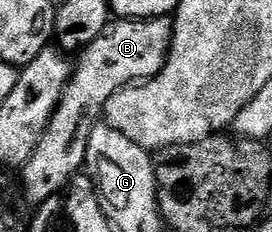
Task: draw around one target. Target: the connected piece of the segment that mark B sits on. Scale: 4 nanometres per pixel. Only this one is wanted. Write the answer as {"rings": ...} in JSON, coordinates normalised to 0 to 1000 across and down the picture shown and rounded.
{"rings":[[[566,69],[555,86],[404,82],[379,147],[294,228],[298,263],[279,263],[265,297],[129,664],[70,728],[77,828],[99,875],[147,888],[250,810],[268,763],[313,724],[320,612],[335,612],[335,560],[375,530],[393,440],[430,397],[581,328],[614,267],[632,177],[636,95],[621,69]]]}

